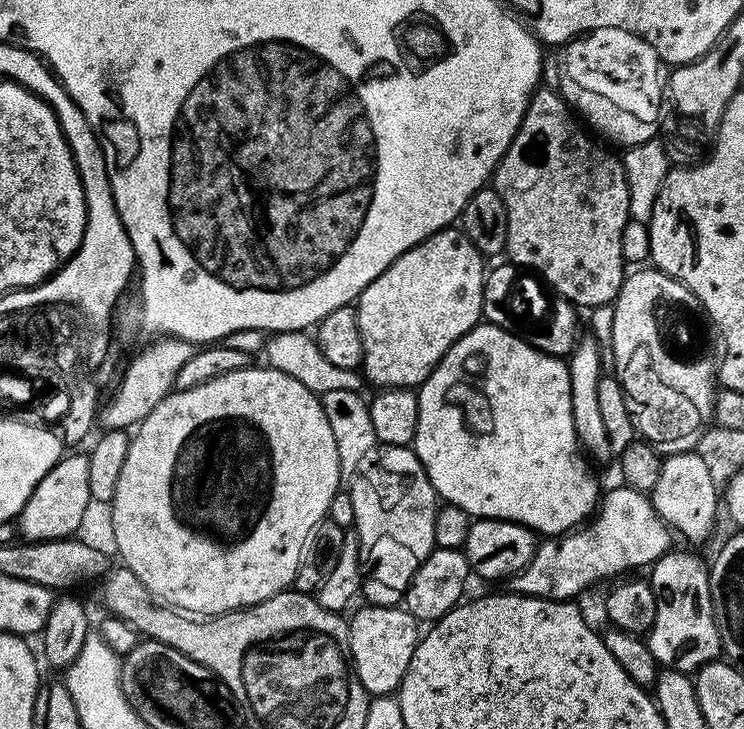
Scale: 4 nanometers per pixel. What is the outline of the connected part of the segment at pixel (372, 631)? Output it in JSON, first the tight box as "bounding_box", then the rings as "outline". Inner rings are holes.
{"bounding_box":[348,602,422,697],"outline":[[[375,602],[369,604],[369,608],[360,608],[350,616],[348,641],[352,651],[352,668],[369,697],[391,696],[399,689],[406,666],[410,666],[410,658],[414,658],[422,628],[403,606],[388,607]]]}

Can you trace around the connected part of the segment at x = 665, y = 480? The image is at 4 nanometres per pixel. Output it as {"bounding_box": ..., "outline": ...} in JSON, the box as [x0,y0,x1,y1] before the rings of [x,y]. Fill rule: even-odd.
{"bounding_box":[650,450,718,540],"outline":[[[695,450],[665,455],[663,461],[664,465],[662,466],[662,475],[658,478],[658,486],[654,486],[654,490],[650,494],[654,510],[664,519],[664,523],[673,533],[681,532],[688,540],[706,539],[716,524],[716,508],[718,512],[718,487],[710,478],[709,468],[702,462],[702,458]]]}

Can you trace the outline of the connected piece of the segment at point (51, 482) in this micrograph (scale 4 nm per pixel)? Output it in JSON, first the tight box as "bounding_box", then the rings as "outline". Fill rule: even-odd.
{"bounding_box":[16,453,90,542],"outline":[[[87,453],[65,455],[42,478],[30,498],[16,517],[19,535],[28,542],[57,540],[75,535],[83,513],[88,506],[90,494],[90,466]]]}

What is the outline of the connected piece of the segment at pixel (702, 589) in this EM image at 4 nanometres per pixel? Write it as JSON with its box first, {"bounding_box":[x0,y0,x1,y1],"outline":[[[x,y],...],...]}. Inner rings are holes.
{"bounding_box":[646,550,721,673],"outline":[[[670,550],[651,567],[656,608],[654,626],[646,634],[651,653],[664,668],[693,673],[721,655],[720,635],[710,594],[708,568],[690,552]]]}

